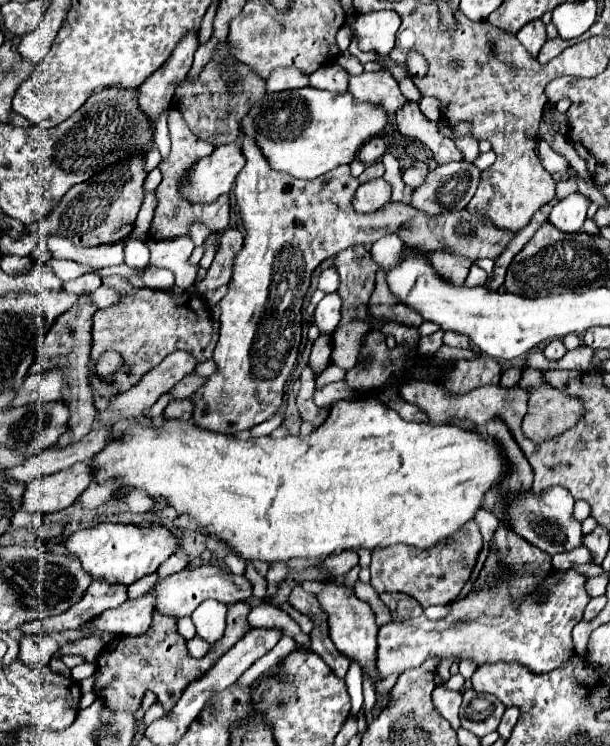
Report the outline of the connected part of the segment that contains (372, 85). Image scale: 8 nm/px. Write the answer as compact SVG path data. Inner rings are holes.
M382 64L382 70L376 72L364 72L360 76L350 76L350 88L354 100L370 100L376 104L382 104L388 112L398 112L410 100L406 100L400 94L398 82L392 78L390 70Z

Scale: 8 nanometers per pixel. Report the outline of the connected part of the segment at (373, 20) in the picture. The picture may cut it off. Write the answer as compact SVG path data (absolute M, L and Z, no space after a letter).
M392 10L368 12L354 18L354 30L362 52L374 52L380 58L394 48L394 36L400 28L400 16Z

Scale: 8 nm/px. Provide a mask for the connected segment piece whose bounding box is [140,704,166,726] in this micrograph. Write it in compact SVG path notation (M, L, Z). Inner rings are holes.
M154 704L146 714L144 714L144 718L140 720L140 724L144 724L144 726L150 726L154 720L158 720L160 716L164 716L166 714L166 710L160 706L160 704Z

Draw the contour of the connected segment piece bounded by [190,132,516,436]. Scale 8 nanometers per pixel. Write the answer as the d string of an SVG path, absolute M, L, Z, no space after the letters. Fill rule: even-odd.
M240 134L240 148L246 158L246 166L236 176L236 202L240 208L240 216L244 222L244 246L234 260L234 272L230 280L228 294L220 300L222 316L220 316L220 338L214 348L212 360L216 362L216 372L206 378L206 382L190 396L194 404L192 420L196 426L218 432L218 434L238 434L242 430L250 430L252 426L272 418L284 398L284 386L290 376L290 370L296 362L298 346L302 340L302 302L306 290L310 286L312 270L326 258L336 256L340 250L350 248L354 244L374 244L378 238L390 232L402 232L402 240L406 240L412 248L424 252L442 252L448 250L454 256L464 256L472 262L480 258L500 256L510 240L516 236L512 230L498 228L482 214L470 212L468 208L456 212L442 212L436 216L428 216L422 210L416 210L406 202L388 202L384 208L372 214L354 212L350 200L358 188L358 178L350 176L350 168L346 164L336 166L334 170L314 178L314 180L298 180L286 172L276 172L260 146L252 136Z

